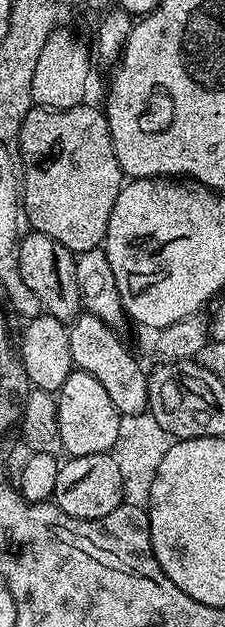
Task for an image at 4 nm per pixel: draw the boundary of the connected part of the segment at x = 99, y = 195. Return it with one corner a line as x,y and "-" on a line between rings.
89,104
81,106
73,106
67,110
44,110
41,108
32,108
24,116
24,124
20,128
20,136
18,137
18,148
20,151
20,170
24,177
21,179
22,187
22,209
24,218
27,223
30,222
35,231
44,236
52,236
52,240
56,240
60,244
64,244
64,248
71,250
75,256
82,256
89,250
94,250
103,245
108,232
108,216
112,216
112,204
116,204
116,196
120,196
124,185
124,175
120,164
116,160
116,152
112,148
112,136
108,128
108,120
105,113
101,109
98,110

